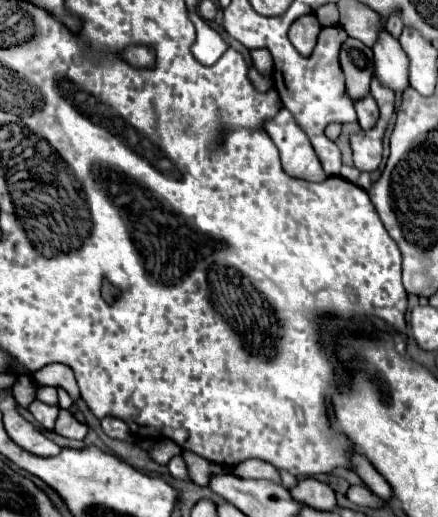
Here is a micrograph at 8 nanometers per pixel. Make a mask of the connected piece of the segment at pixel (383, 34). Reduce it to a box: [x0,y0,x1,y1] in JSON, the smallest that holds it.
[371,22,409,92]

